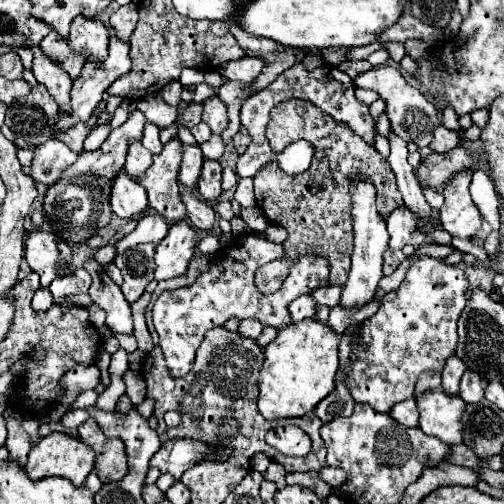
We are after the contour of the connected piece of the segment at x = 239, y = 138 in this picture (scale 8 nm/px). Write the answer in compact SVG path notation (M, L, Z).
M241 127L241 129L237 131L237 135L235 135L235 139L233 139L233 145L235 145L237 153L245 153L245 149L249 147L249 133L247 133L245 127Z

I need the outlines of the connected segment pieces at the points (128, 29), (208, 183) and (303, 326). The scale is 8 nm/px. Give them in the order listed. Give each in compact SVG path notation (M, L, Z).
M135 3L123 5L111 15L111 27L117 31L121 41L129 41L135 25L137 25L137 5Z
M205 159L203 171L201 171L201 179L199 179L199 183L197 183L199 195L201 195L205 201L213 203L213 201L217 201L217 199L223 195L221 175L223 175L221 163L219 163L219 161Z
M317 319L291 323L265 347L265 363L259 377L259 411L265 419L303 417L335 389L339 369L339 333Z

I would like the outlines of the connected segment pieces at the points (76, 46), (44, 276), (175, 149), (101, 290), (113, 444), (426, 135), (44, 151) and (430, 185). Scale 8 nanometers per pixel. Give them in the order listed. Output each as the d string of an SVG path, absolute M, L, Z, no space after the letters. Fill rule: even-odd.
M77 17L71 25L69 45L73 51L83 53L87 59L105 61L109 49L109 31L97 17Z
M31 231L25 239L25 259L29 267L41 277L41 285L49 287L53 279L63 275L67 263L61 263L57 237L45 231Z
M173 137L165 143L163 151L153 157L153 165L145 173L145 177L137 179L147 189L149 207L153 207L159 215L169 221L187 219L187 209L181 201L179 193L179 169L181 169L181 141Z
M89 257L83 267L93 277L93 283L89 287L91 301L107 313L105 325L113 333L133 333L131 307L125 301L121 287L115 281L111 281L111 277L105 273L105 267L99 261L95 261L95 257Z
M87 419L83 423L83 433L79 433L79 439L95 449L95 471L105 483L119 481L127 473L125 443L121 439L105 437L105 433L101 433L101 427L93 419Z
M385 65L385 67L373 67L361 75L355 77L355 85L357 87L363 87L363 89L373 89L375 93L379 93L379 97L385 99L387 103L387 117L391 121L391 127L393 131L405 139L407 143L415 143L419 149L427 147L433 139L433 129L437 129L441 125L441 117L439 117L439 111L437 107L413 85L409 85L405 81L405 77L391 65Z
M47 141L35 151L31 177L37 183L53 185L53 181L57 181L57 177L61 177L61 173L69 169L73 161L77 161L77 157L79 153L71 151L63 141Z
M457 147L449 153L427 155L415 169L415 175L423 189L439 189L463 169L471 169L471 155L463 147Z

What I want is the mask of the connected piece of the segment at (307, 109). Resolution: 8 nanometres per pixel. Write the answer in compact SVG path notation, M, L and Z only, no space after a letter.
M283 101L271 109L271 119L267 125L267 141L275 153L281 153L293 141L307 139L315 145L315 157L309 171L301 175L287 175L277 161L267 163L255 175L255 199L257 207L263 211L271 223L283 227L289 235L283 243L283 259L267 263L257 269L255 285L261 293L275 293L293 261L303 255L317 255L329 261L329 285L345 287L349 275L349 253L353 253L353 221L351 221L351 179L367 177L377 189L377 211L385 219L389 211L399 209L403 205L401 193L397 189L395 173L389 163L379 155L379 151L365 143L353 129L341 125L321 113L317 107L307 101Z

